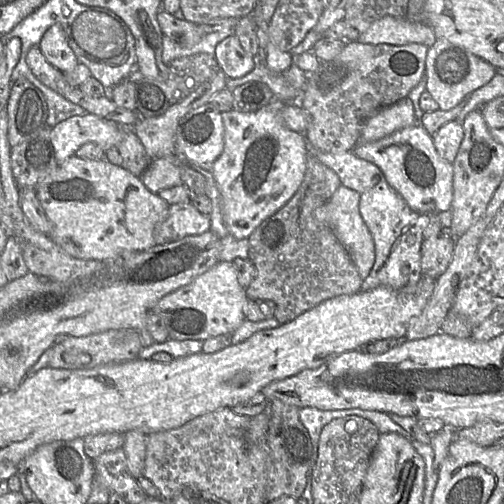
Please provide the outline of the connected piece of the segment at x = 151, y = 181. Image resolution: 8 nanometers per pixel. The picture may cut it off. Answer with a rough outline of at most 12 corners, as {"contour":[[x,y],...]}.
{"contour":[[152,159],[140,179],[152,193],[183,184],[178,167]]}

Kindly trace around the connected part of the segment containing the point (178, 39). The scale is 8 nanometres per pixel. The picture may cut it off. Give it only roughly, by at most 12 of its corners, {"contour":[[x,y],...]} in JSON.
{"contour":[[160,10],[157,21],[176,44],[192,47],[205,35],[199,24]]}

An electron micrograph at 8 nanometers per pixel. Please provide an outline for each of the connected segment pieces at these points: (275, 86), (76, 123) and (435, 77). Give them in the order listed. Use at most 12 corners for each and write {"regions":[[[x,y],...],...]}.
{"regions":[[[292,62],[281,74],[256,65],[226,88],[249,81],[265,83],[274,99],[302,107],[307,73]],[[86,113],[51,129],[58,166],[88,142],[104,152],[122,125]],[[446,39],[425,60],[425,91],[447,111],[496,68]]]}

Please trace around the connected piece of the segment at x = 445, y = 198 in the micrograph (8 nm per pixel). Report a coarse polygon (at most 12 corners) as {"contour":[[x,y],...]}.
{"contour":[[420,124],[353,153],[413,211],[451,208],[453,166]]}

